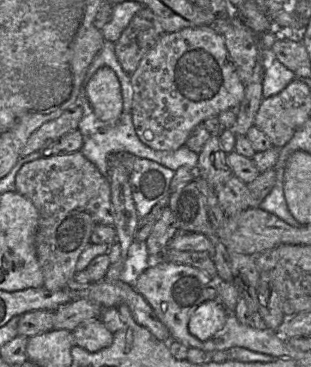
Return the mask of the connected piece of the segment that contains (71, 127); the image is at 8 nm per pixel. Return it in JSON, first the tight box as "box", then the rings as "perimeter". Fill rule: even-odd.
{"box":[20,104,82,157],"perimeter":[[[74,104],[61,116],[41,125],[28,138],[20,150],[20,157],[39,151],[47,142],[60,138],[62,135],[78,129],[82,117],[82,107]]]}

